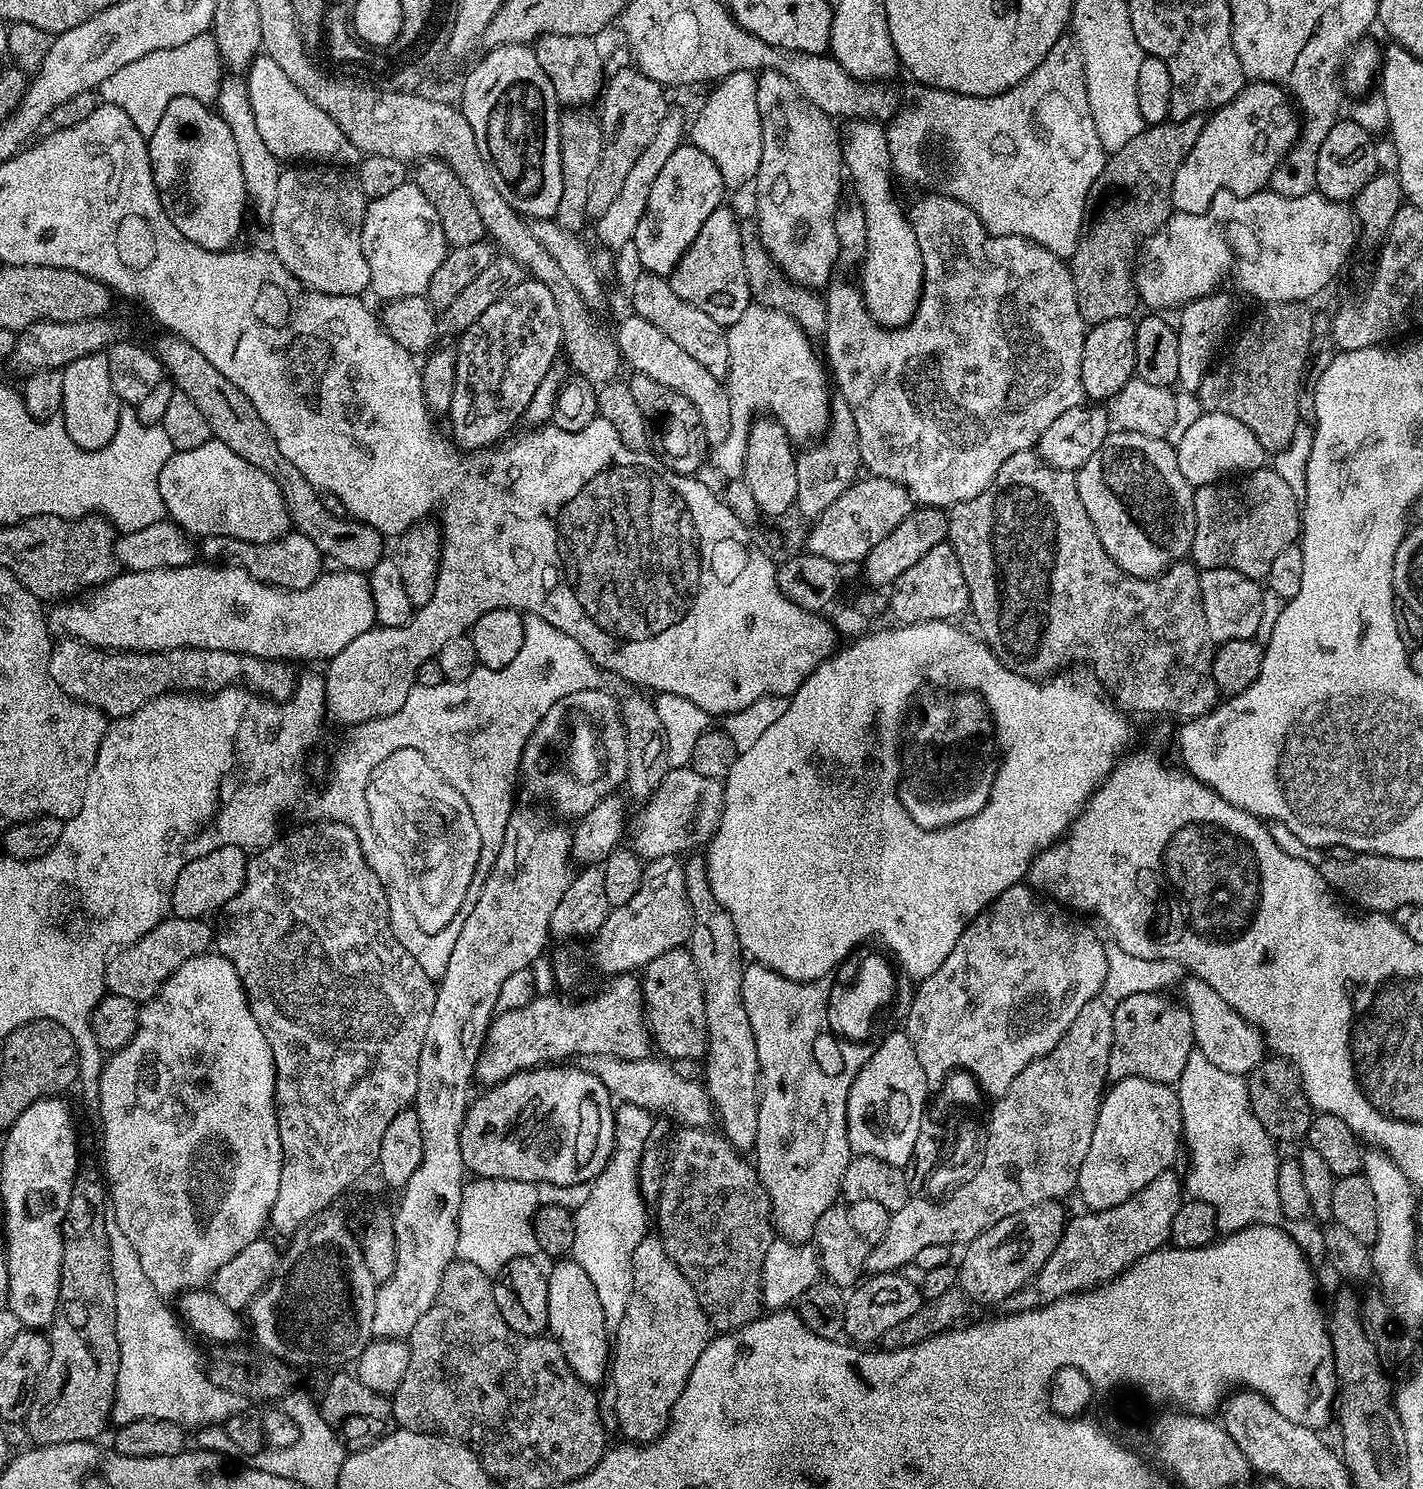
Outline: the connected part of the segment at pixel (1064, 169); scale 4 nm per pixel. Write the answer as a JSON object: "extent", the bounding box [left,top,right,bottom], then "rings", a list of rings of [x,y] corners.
{"extent":[886,34,1106,258],"rings":[[[1065,34],[1058,38],[1058,42],[1054,42],[1054,46],[1050,46],[1050,54],[1046,54],[1046,58],[1042,58],[1042,62],[1030,75],[1027,76],[1018,86],[1014,86],[1008,92],[1003,92],[1000,96],[959,96],[957,92],[947,92],[941,88],[925,87],[924,92],[920,92],[913,98],[912,104],[905,103],[903,107],[897,111],[896,115],[892,117],[890,123],[887,125],[886,131],[889,142],[890,158],[892,159],[892,166],[897,177],[900,176],[904,180],[909,180],[912,184],[917,184],[918,187],[924,188],[920,190],[927,190],[932,194],[939,194],[942,196],[953,196],[958,202],[962,202],[966,206],[970,206],[970,210],[974,210],[974,214],[978,214],[978,218],[985,226],[988,227],[989,232],[993,232],[995,236],[1021,236],[1027,240],[1032,240],[1035,244],[1042,245],[1053,252],[1055,256],[1061,258],[1070,258],[1076,253],[1076,248],[1080,244],[1080,237],[1086,227],[1086,216],[1084,220],[1084,207],[1087,209],[1090,204],[1090,197],[1092,194],[1092,187],[1094,182],[1098,178],[1098,174],[1102,174],[1104,169],[1104,162],[1106,159],[1106,153],[1102,146],[1102,138],[1098,136],[1098,126],[1094,124],[1094,118],[1092,117],[1092,111],[1090,110],[1090,102],[1088,101],[1088,94],[1086,90],[1086,74],[1084,73],[1084,59],[1080,53],[1079,46],[1076,45],[1076,38],[1071,34]]]}

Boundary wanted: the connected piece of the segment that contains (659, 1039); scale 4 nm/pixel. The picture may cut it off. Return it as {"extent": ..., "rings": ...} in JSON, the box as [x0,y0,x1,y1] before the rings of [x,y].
{"extent":[640,948,708,1060],"rings":[[[683,948],[666,951],[666,953],[659,955],[643,969],[640,981],[644,998],[645,1019],[657,1049],[660,1048],[665,1052],[663,1055],[672,1060],[678,1057],[701,1059],[707,1053],[708,1046],[705,1002],[700,976],[690,952]]]}

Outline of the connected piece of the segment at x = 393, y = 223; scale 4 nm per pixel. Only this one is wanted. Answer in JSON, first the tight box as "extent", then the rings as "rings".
{"extent":[362,182,450,302],"rings":[[[414,182],[398,186],[383,198],[368,200],[362,222],[362,254],[366,254],[366,266],[370,266],[370,292],[381,302],[389,302],[410,295],[423,296],[430,286],[430,278],[446,258],[450,245],[446,234],[442,234],[442,222],[438,222],[438,214],[434,206],[430,206],[430,198],[418,190]]]}

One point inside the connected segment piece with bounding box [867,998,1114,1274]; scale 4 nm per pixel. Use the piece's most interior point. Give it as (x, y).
(1043, 1129)

